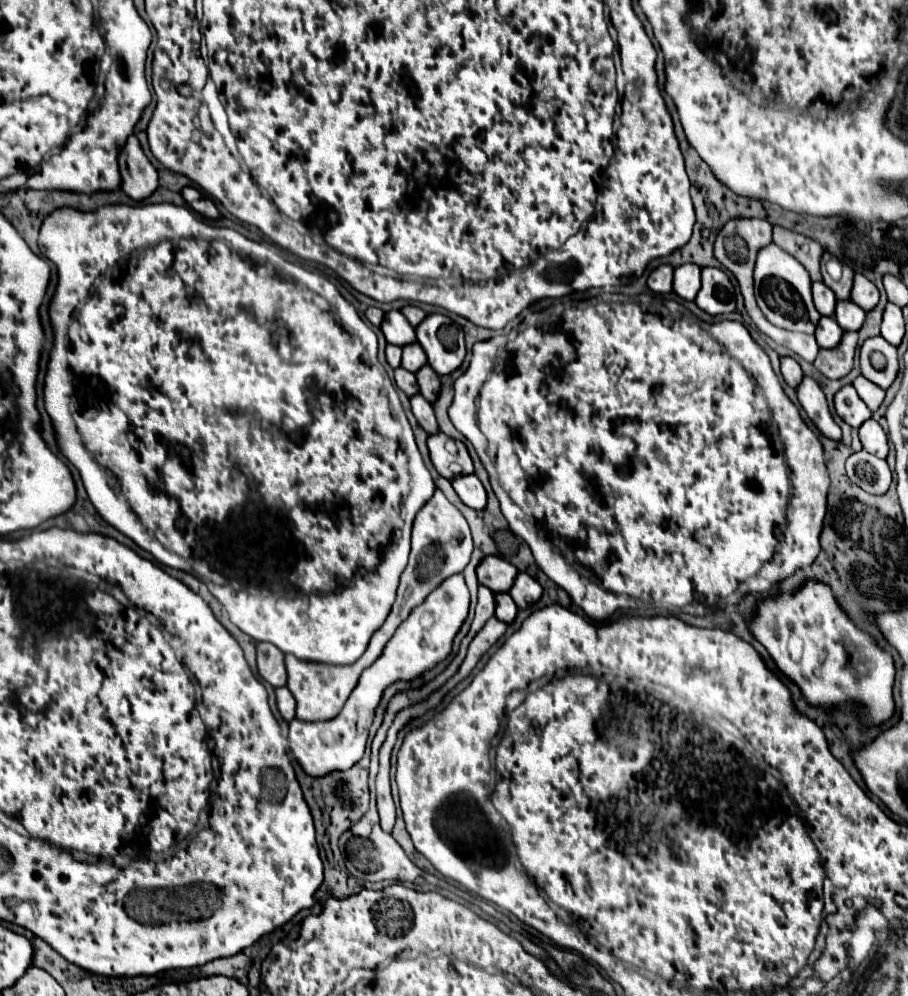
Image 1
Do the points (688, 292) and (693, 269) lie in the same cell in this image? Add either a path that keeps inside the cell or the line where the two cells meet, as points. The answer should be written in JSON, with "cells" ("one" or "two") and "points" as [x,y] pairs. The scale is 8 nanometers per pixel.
{"cells":"one","points":[[694,281]]}

